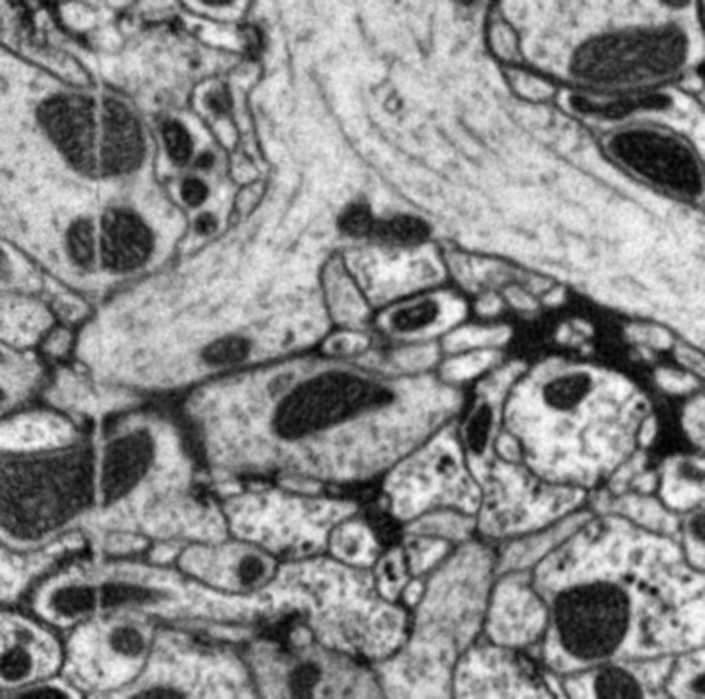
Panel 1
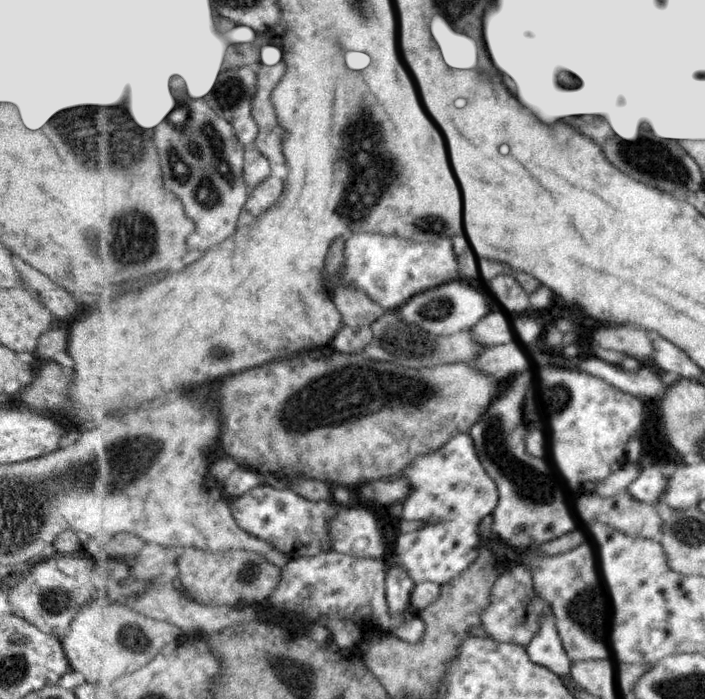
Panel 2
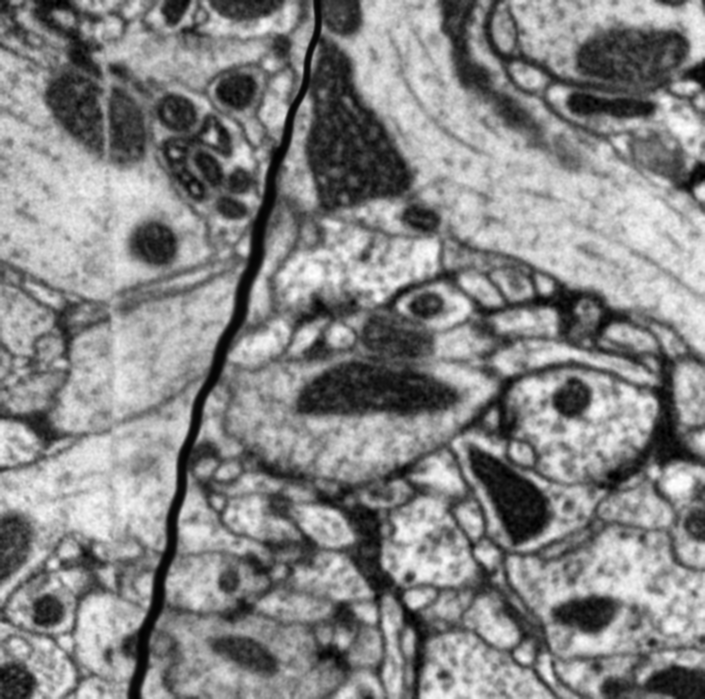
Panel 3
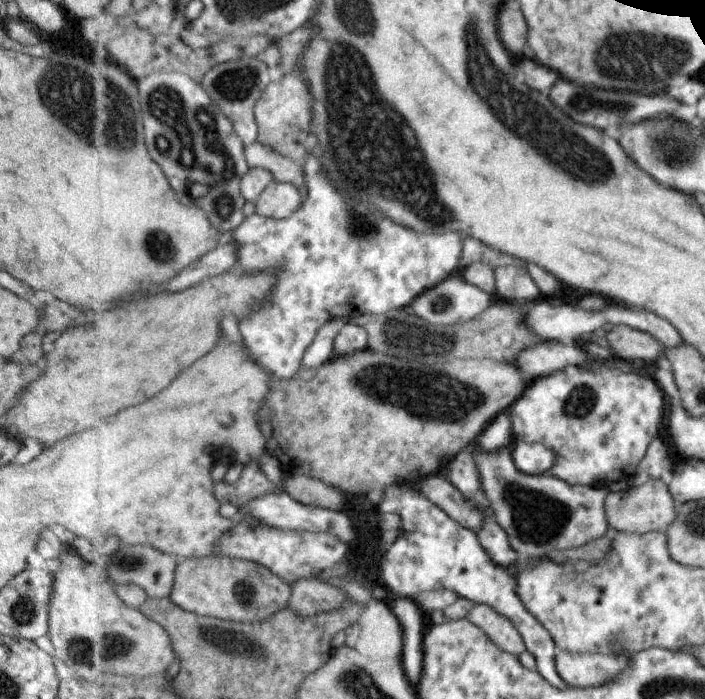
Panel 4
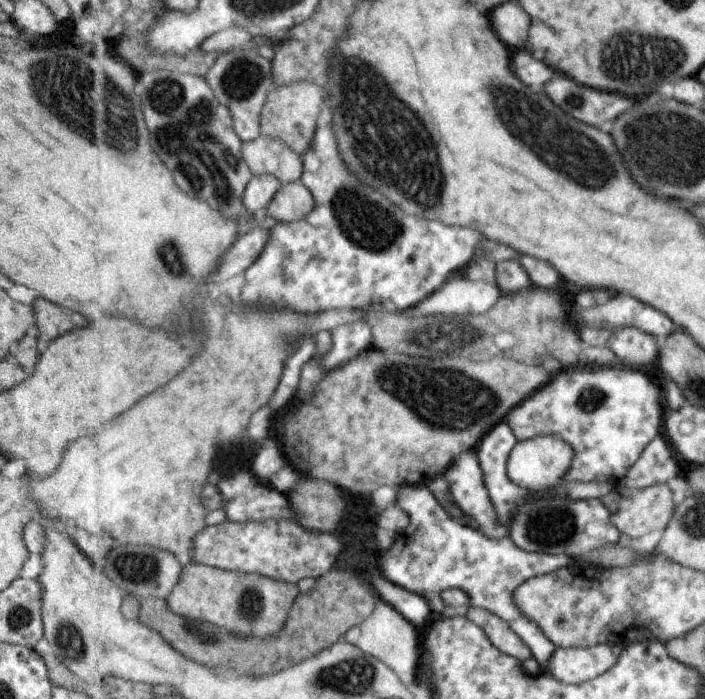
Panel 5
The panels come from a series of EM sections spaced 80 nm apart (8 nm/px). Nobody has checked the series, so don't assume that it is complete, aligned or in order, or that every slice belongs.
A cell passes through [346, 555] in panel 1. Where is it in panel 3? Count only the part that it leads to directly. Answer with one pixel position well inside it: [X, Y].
[333, 529]

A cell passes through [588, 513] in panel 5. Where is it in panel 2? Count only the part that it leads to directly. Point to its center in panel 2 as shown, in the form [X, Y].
[539, 505]

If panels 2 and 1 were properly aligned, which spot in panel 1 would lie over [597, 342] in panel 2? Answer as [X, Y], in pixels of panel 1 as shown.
[612, 337]

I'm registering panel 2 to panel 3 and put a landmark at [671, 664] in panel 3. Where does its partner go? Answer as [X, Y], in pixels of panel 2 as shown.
[658, 669]

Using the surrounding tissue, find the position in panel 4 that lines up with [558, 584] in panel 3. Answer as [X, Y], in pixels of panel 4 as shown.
[562, 585]

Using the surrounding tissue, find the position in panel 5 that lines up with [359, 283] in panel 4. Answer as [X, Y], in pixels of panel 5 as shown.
[359, 283]

